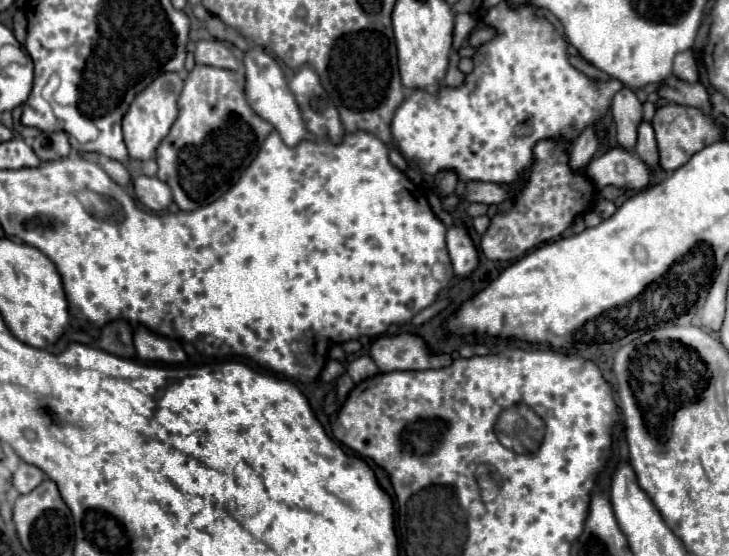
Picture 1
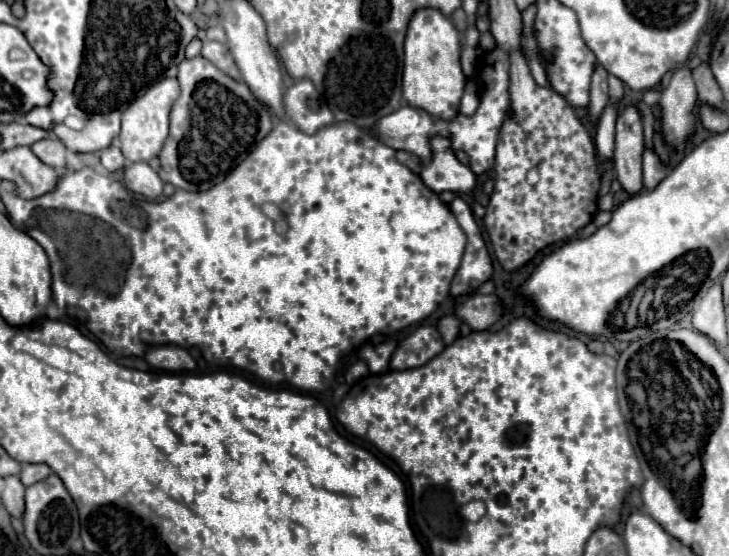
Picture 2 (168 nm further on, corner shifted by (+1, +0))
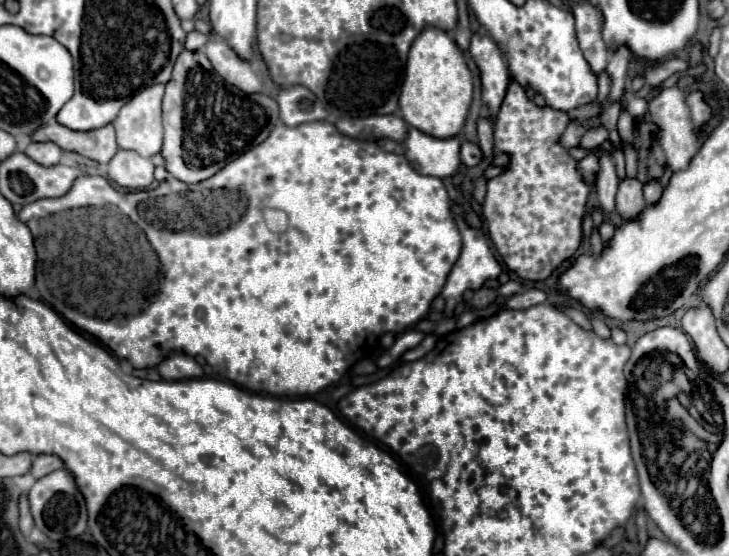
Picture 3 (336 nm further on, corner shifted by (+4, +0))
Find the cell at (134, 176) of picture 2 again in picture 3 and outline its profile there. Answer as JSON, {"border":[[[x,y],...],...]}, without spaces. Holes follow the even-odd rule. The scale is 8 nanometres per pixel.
{"border":[[[120,149],[106,165],[108,177],[120,187],[142,191],[154,183],[154,165],[150,159],[140,157],[136,151]]]}

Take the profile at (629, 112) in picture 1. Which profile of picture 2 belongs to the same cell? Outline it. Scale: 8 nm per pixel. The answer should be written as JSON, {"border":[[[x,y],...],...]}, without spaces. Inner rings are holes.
{"border":[[[631,105],[617,119],[617,137],[615,137],[615,177],[621,187],[635,195],[643,189],[643,171],[641,171],[641,155],[645,151],[643,145],[643,121],[639,111]]]}

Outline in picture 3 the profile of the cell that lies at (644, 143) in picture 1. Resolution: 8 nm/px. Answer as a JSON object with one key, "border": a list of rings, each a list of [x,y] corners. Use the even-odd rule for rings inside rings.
{"border":[[[650,179],[646,185],[644,185],[644,197],[646,197],[646,203],[656,203],[662,195],[662,183],[658,179]]]}

